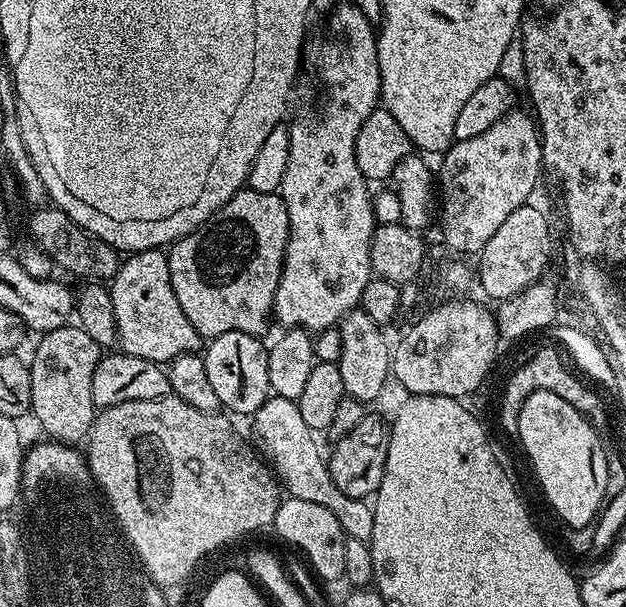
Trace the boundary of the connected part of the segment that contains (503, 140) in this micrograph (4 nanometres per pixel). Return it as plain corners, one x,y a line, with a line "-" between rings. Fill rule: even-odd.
509,112
483,134
456,141
444,153
441,176
439,172
439,222
441,218
441,232
451,251
481,253
504,220
530,199
543,173
543,145
534,117
526,112

